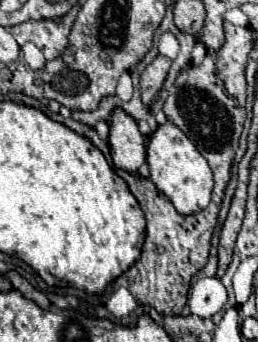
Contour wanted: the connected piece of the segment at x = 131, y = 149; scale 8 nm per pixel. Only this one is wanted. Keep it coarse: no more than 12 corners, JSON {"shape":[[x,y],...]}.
{"shape":[[122,109],[110,117],[114,165],[138,173],[146,161],[144,135]]}

